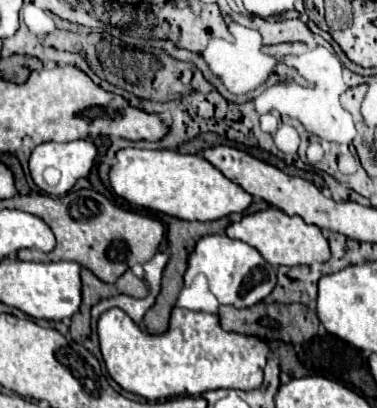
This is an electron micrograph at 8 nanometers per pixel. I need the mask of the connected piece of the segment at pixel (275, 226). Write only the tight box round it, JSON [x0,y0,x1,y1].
[226,208,330,266]

